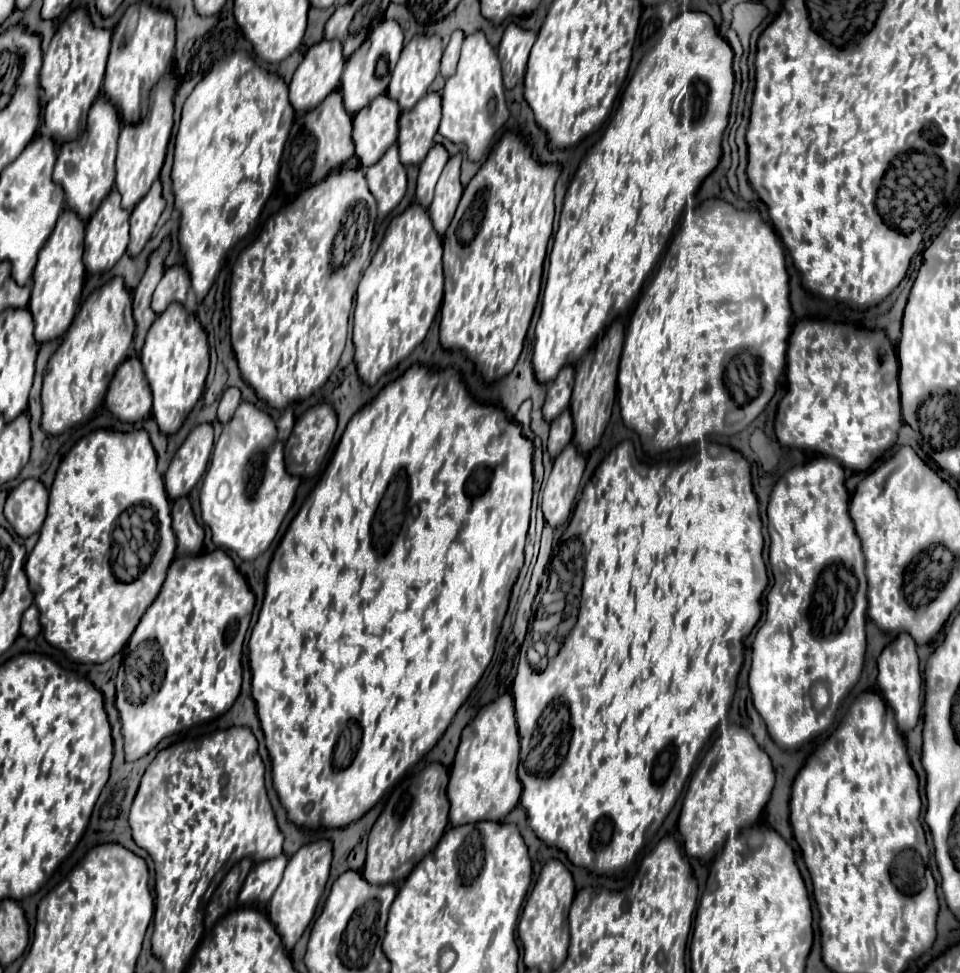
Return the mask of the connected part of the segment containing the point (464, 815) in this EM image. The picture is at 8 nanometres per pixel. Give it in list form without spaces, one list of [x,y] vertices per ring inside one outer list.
[[[510,694],[500,696],[462,730],[462,742],[450,772],[450,824],[462,826],[470,822],[494,820],[502,822],[520,802],[522,784],[518,780],[520,740],[514,716],[514,702]]]

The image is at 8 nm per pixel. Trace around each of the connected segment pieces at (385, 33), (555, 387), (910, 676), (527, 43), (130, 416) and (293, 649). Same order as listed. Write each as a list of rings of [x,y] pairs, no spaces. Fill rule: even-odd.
[[[384,20],[380,22],[370,38],[352,54],[352,58],[346,60],[346,66],[344,66],[344,74],[342,74],[342,86],[340,86],[340,92],[342,92],[342,100],[344,100],[344,106],[346,110],[354,116],[358,114],[358,110],[366,108],[376,96],[380,94],[386,94],[388,90],[388,84],[390,84],[390,76],[392,76],[392,70],[400,58],[400,52],[402,52],[402,44],[404,42],[404,34],[398,26],[398,22],[394,20]],[[380,62],[386,62],[388,66],[388,72],[384,76],[378,74],[378,64]]]
[[[566,366],[560,370],[558,378],[548,386],[548,396],[544,404],[544,420],[550,424],[556,420],[568,406],[570,406],[570,396],[572,396],[572,386],[574,386],[574,368]]]
[[[900,634],[878,656],[878,692],[884,698],[884,702],[892,708],[898,730],[902,734],[906,734],[918,724],[922,706],[924,706],[922,704],[922,672],[920,672],[920,660],[916,654],[916,642],[910,638],[910,634]]]
[[[510,24],[502,36],[498,58],[502,62],[502,74],[504,74],[504,86],[512,90],[526,72],[530,50],[536,42],[536,34],[532,30],[524,30],[516,24]]]
[[[132,356],[122,362],[118,374],[114,374],[114,382],[110,382],[106,406],[120,422],[128,424],[146,420],[150,416],[152,392],[144,376],[140,358]]]
[[[412,366],[404,372],[404,376],[390,382],[374,398],[374,402],[352,416],[318,486],[292,520],[294,528],[290,524],[274,552],[266,576],[264,604],[250,638],[252,698],[256,700],[260,726],[266,736],[266,748],[272,758],[274,788],[292,824],[316,830],[320,826],[346,828],[358,822],[442,738],[458,708],[466,702],[494,656],[496,638],[508,610],[512,586],[524,564],[524,542],[534,494],[532,486],[534,476],[530,440],[522,436],[518,424],[506,418],[504,410],[476,402],[460,382],[454,368],[434,372],[426,366]],[[368,568],[378,572],[376,582],[364,580]]]

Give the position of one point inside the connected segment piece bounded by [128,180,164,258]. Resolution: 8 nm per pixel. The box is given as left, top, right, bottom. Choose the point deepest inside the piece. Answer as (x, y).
(145, 217)

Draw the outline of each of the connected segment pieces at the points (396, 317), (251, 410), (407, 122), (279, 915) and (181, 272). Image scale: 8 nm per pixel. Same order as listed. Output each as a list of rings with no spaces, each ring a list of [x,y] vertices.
[[[412,204],[390,222],[386,236],[358,286],[354,310],[354,362],[358,378],[364,384],[374,386],[422,344],[442,304],[442,296],[442,240],[432,228],[428,210]]]
[[[242,402],[234,418],[222,426],[202,482],[200,508],[202,520],[212,530],[212,542],[236,552],[242,560],[256,560],[268,550],[300,484],[298,478],[286,472],[284,446],[274,438],[274,420],[254,404]]]
[[[426,94],[426,98],[422,98],[414,110],[402,112],[402,118],[398,120],[398,148],[404,166],[418,166],[426,158],[434,144],[434,134],[438,132],[440,120],[442,104],[438,94]]]
[[[328,840],[306,844],[288,860],[284,878],[268,904],[268,916],[276,926],[278,934],[282,936],[286,952],[292,952],[292,948],[296,946],[296,942],[316,916],[316,908],[330,878],[330,862],[332,862],[332,844]]]
[[[172,266],[164,272],[154,298],[152,298],[152,310],[156,314],[162,314],[172,302],[186,302],[186,294],[190,290],[190,276],[184,266]]]

